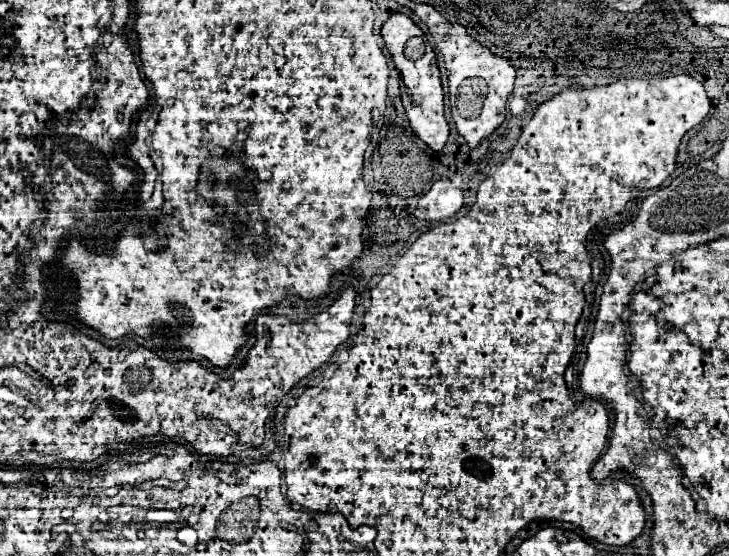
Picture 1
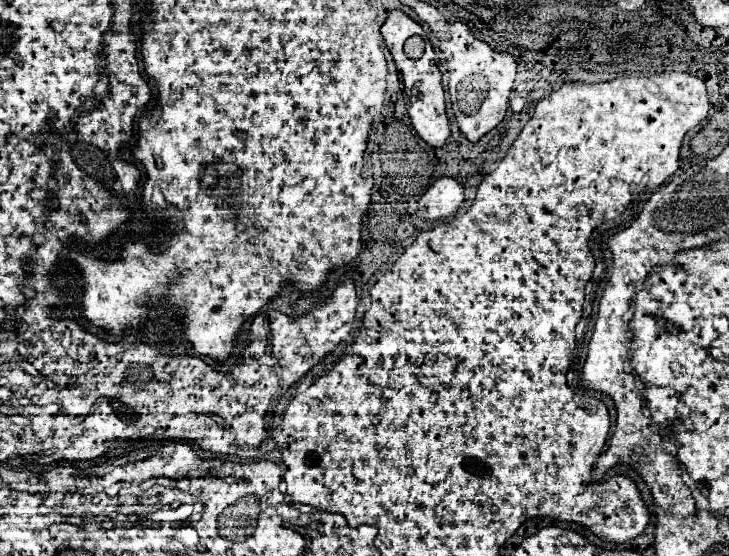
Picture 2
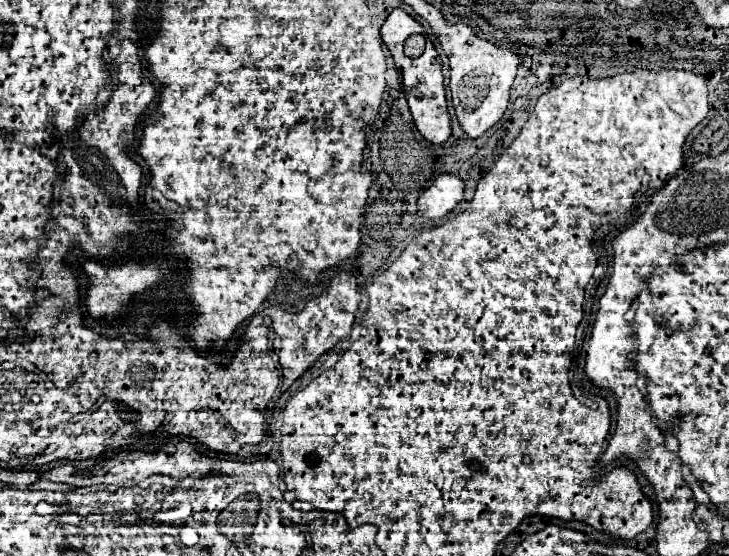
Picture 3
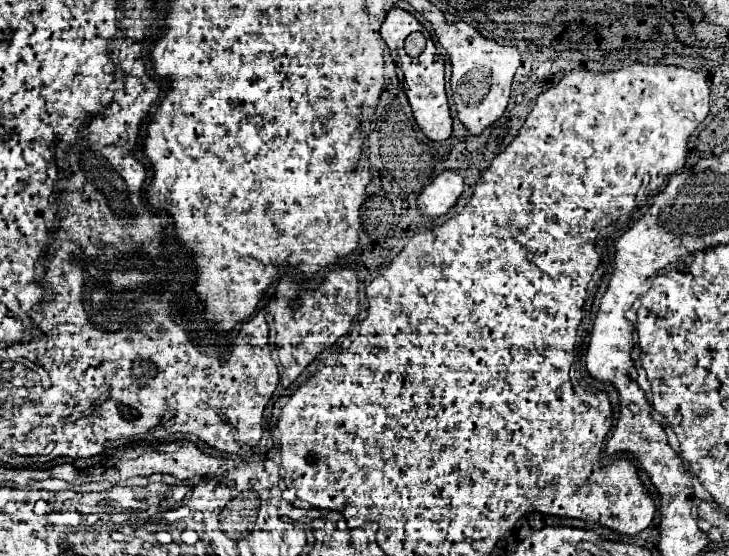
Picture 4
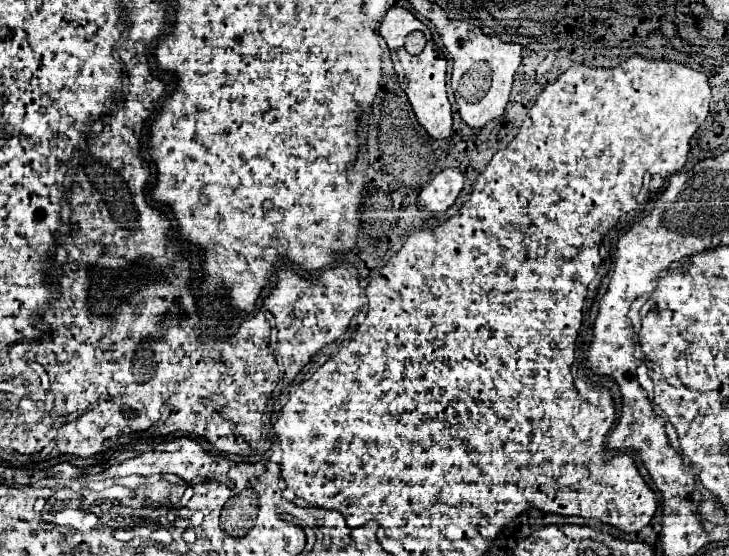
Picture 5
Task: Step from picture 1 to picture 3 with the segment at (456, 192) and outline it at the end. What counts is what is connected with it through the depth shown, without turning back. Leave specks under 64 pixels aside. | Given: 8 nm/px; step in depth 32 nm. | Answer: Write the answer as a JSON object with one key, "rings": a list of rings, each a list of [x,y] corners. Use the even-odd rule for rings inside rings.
{"rings":[[[440,174],[418,198],[418,214],[424,218],[442,218],[462,200],[464,182],[456,174]]]}

